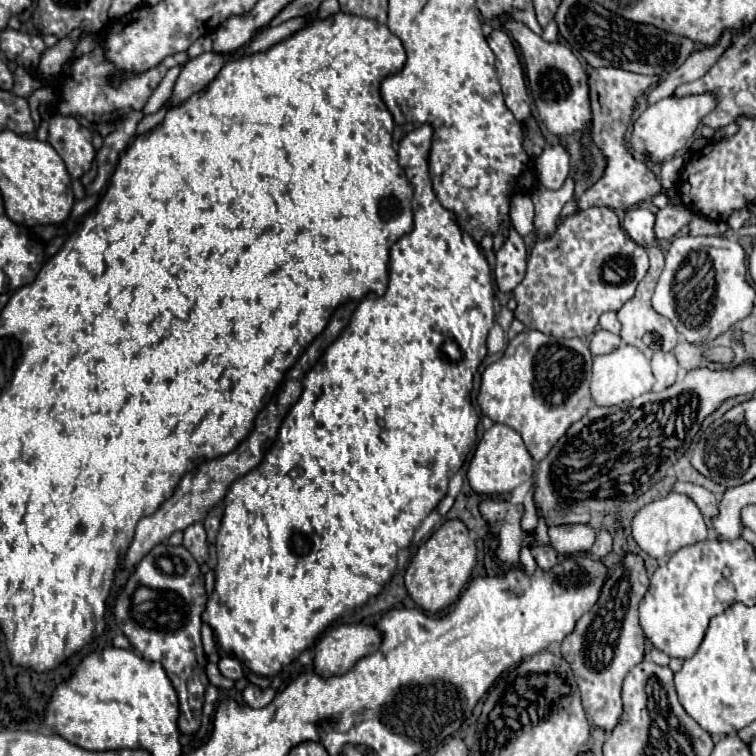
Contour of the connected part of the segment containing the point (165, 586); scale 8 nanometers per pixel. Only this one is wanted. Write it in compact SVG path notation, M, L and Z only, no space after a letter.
M158 544L148 552L142 562L136 566L134 574L128 578L126 586L116 598L114 604L114 618L118 628L124 632L124 636L130 640L132 648L142 654L144 660L160 660L176 694L180 700L180 716L178 716L178 728L182 734L194 734L200 728L200 716L202 716L202 702L204 702L204 690L208 686L206 678L206 656L200 642L200 614L206 606L206 590L204 590L204 576L200 572L200 566L196 564L194 556L184 546L172 546L172 544Z

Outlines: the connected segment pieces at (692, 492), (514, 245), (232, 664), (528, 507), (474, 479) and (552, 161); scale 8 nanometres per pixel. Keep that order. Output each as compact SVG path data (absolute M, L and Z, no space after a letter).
M676 482L676 484L674 484L674 492L682 492L682 494L686 494L686 496L690 496L690 498L696 502L696 506L700 508L700 512L702 512L702 516L704 516L706 520L712 518L712 516L716 516L716 512L718 512L718 508L716 508L718 500L716 500L716 496L714 496L710 490L698 486L698 484Z
M506 218L502 222L502 228L508 228L508 238L502 244L502 248L496 250L494 276L496 276L498 288L502 292L510 292L524 278L528 251L523 238L516 232L514 226L510 224L510 218Z
M224 656L224 658L220 658L218 668L220 668L220 672L222 672L226 678L230 678L230 680L240 680L240 678L244 676L244 666L242 666L242 662L236 660L234 656Z
M532 492L526 494L524 498L524 514L522 514L522 530L526 534L532 534L536 530L538 524L538 516L536 516L536 508L534 508L534 500L532 500Z
M494 424L490 430L484 432L478 448L468 464L468 482L476 494L484 496L502 496L512 492L516 486L532 478L534 460L528 454L520 434L504 424Z
M562 144L546 146L544 152L534 158L534 168L542 186L550 190L560 190L570 174L570 154Z

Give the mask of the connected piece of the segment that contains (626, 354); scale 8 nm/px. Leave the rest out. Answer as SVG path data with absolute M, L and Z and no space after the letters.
M620 344L614 352L594 358L590 390L598 406L616 406L622 402L630 402L642 396L644 392L650 392L652 384L654 384L654 376L650 370L650 360L636 346Z

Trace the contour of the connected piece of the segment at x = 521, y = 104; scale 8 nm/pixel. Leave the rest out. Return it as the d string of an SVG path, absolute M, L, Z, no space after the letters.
M492 30L488 40L488 46L496 54L496 74L502 86L506 106L522 122L530 116L530 98L524 82L524 70L518 60L512 38L506 30Z

